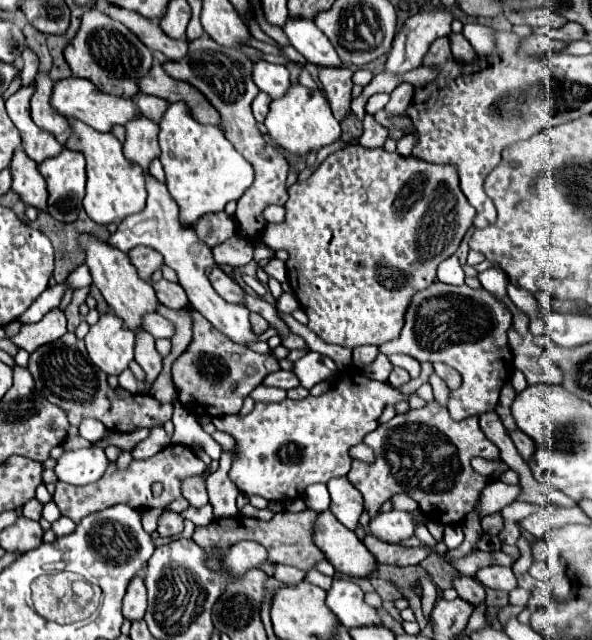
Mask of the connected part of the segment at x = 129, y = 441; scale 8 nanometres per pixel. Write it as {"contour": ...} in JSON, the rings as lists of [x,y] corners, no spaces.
{"contour":[[[142,428],[132,433],[112,432],[106,440],[97,442],[94,446],[106,448],[110,445],[114,445],[122,450],[130,451],[139,442],[145,439],[149,433],[150,428]]]}

